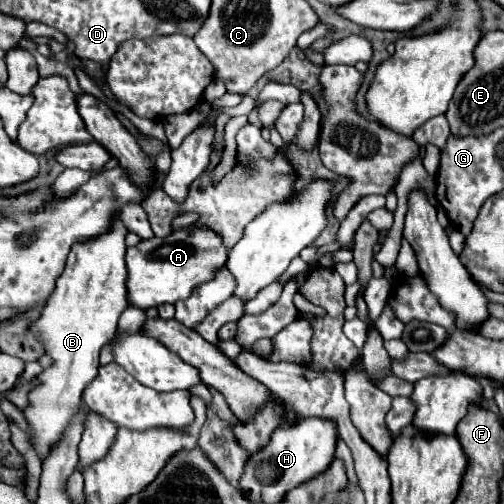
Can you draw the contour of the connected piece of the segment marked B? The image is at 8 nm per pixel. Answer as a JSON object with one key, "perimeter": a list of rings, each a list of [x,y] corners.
{"perimeter":[[[117,212],[113,222],[111,222],[109,232],[99,234],[97,238],[91,238],[89,242],[73,244],[71,252],[69,252],[69,258],[67,258],[65,272],[59,276],[57,286],[55,286],[53,294],[49,296],[47,306],[41,312],[41,318],[33,324],[33,330],[45,342],[47,354],[53,358],[51,368],[43,370],[43,374],[37,376],[41,380],[41,386],[37,386],[35,390],[29,392],[29,406],[23,410],[25,418],[31,424],[31,430],[35,434],[33,446],[35,446],[35,450],[37,450],[41,460],[47,456],[51,444],[61,438],[61,434],[67,428],[69,420],[83,408],[81,394],[83,394],[83,388],[97,376],[99,352],[113,338],[113,334],[117,330],[117,320],[119,320],[121,312],[129,306],[127,288],[125,288],[125,278],[127,278],[125,234],[127,234],[127,230],[125,230],[125,226],[121,226],[119,212]]]}

